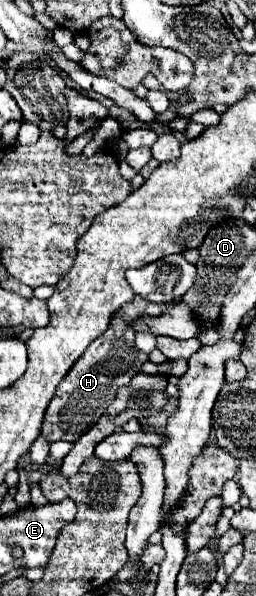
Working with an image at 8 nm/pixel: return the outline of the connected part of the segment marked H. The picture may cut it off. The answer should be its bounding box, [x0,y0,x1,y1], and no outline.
[41,296,161,444]

